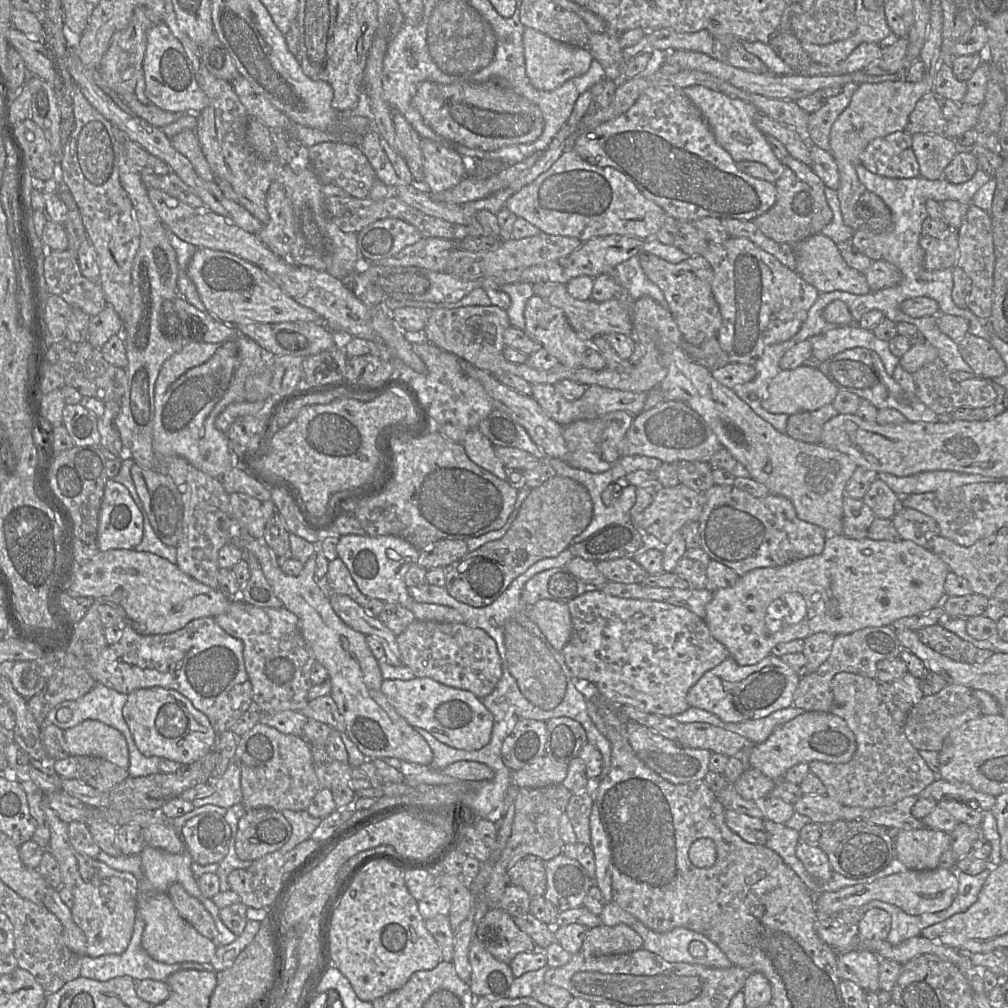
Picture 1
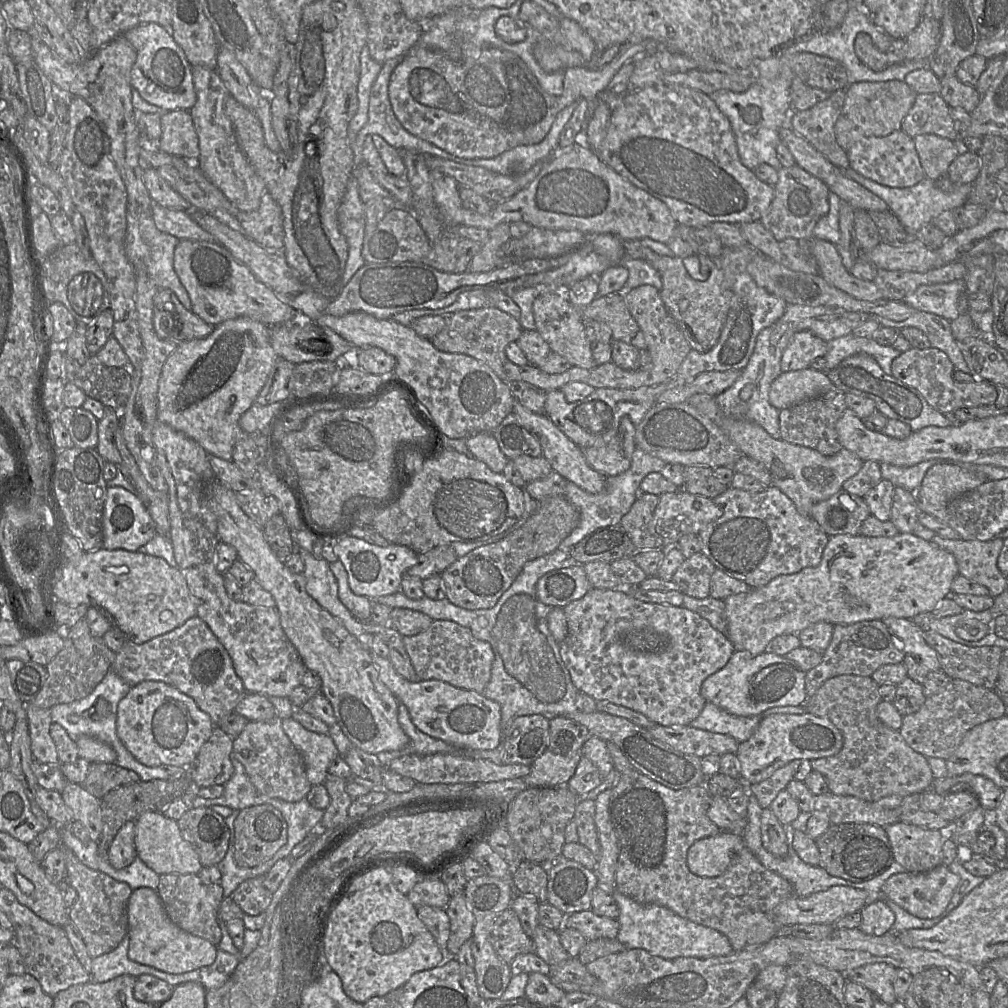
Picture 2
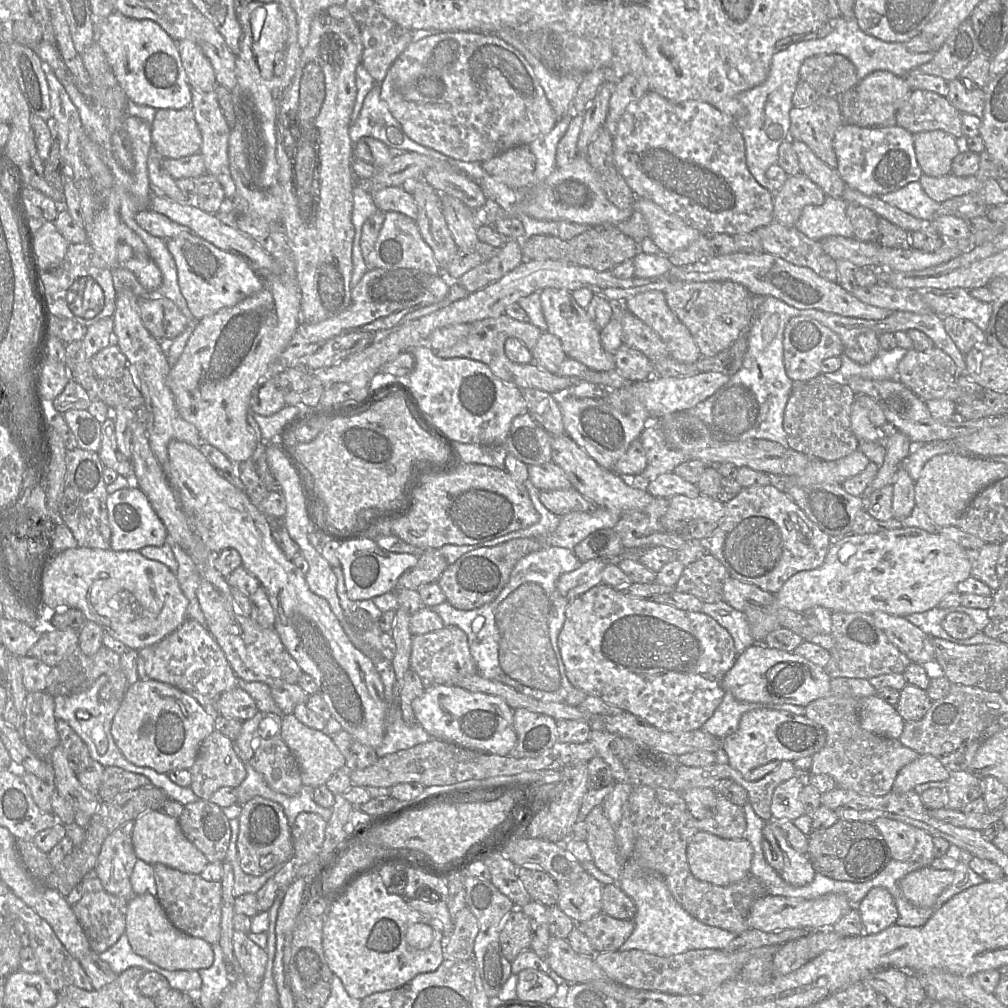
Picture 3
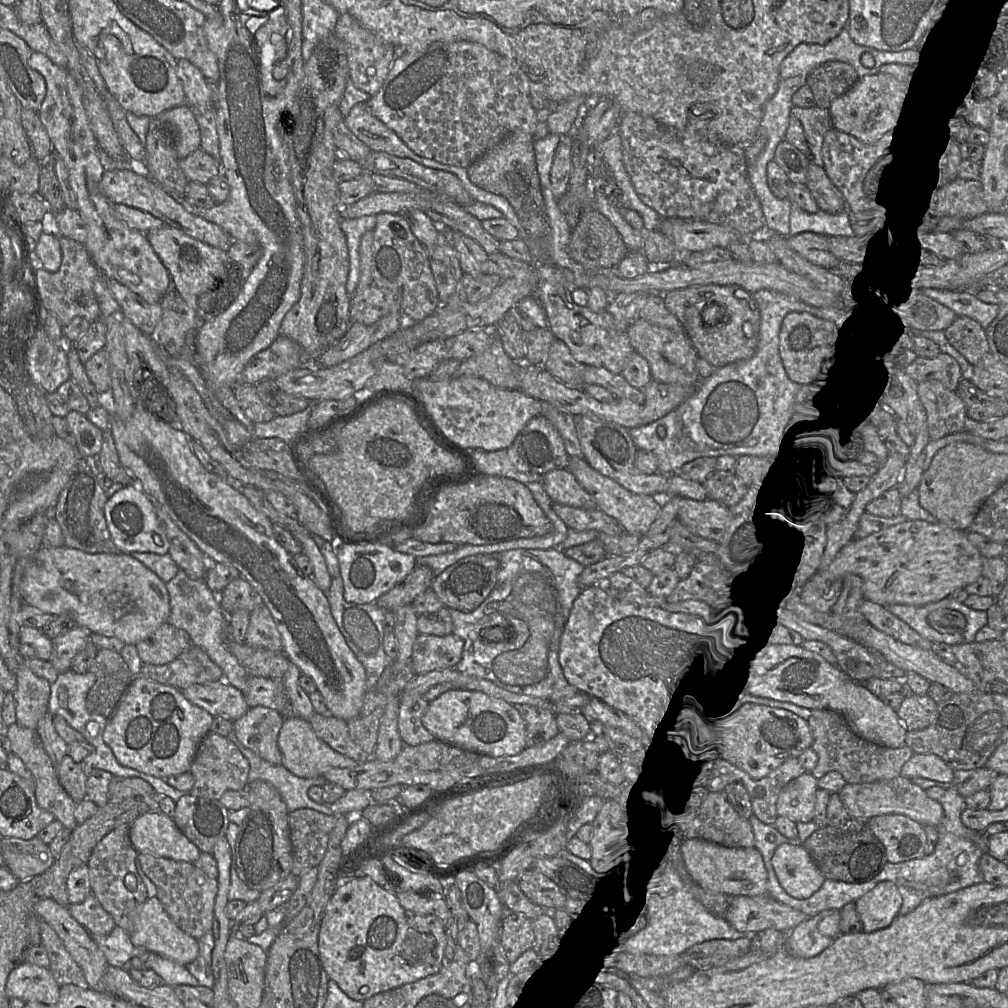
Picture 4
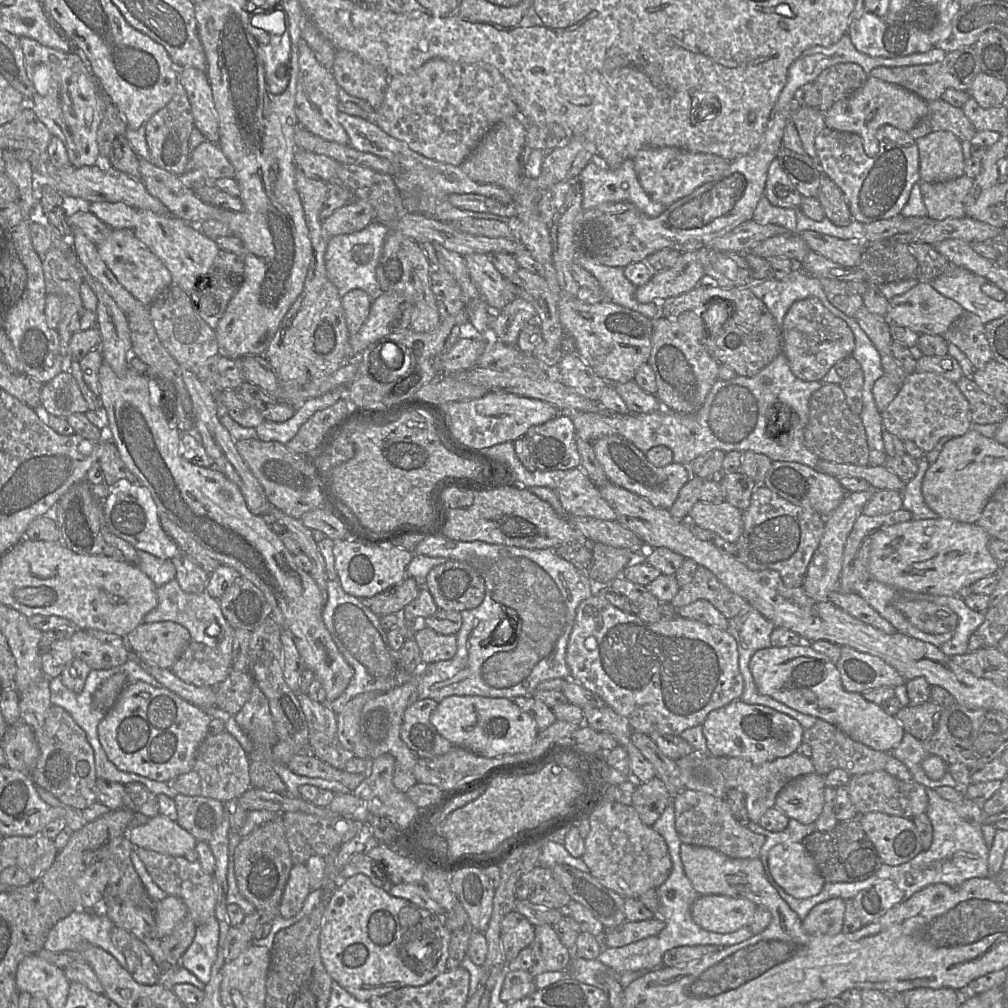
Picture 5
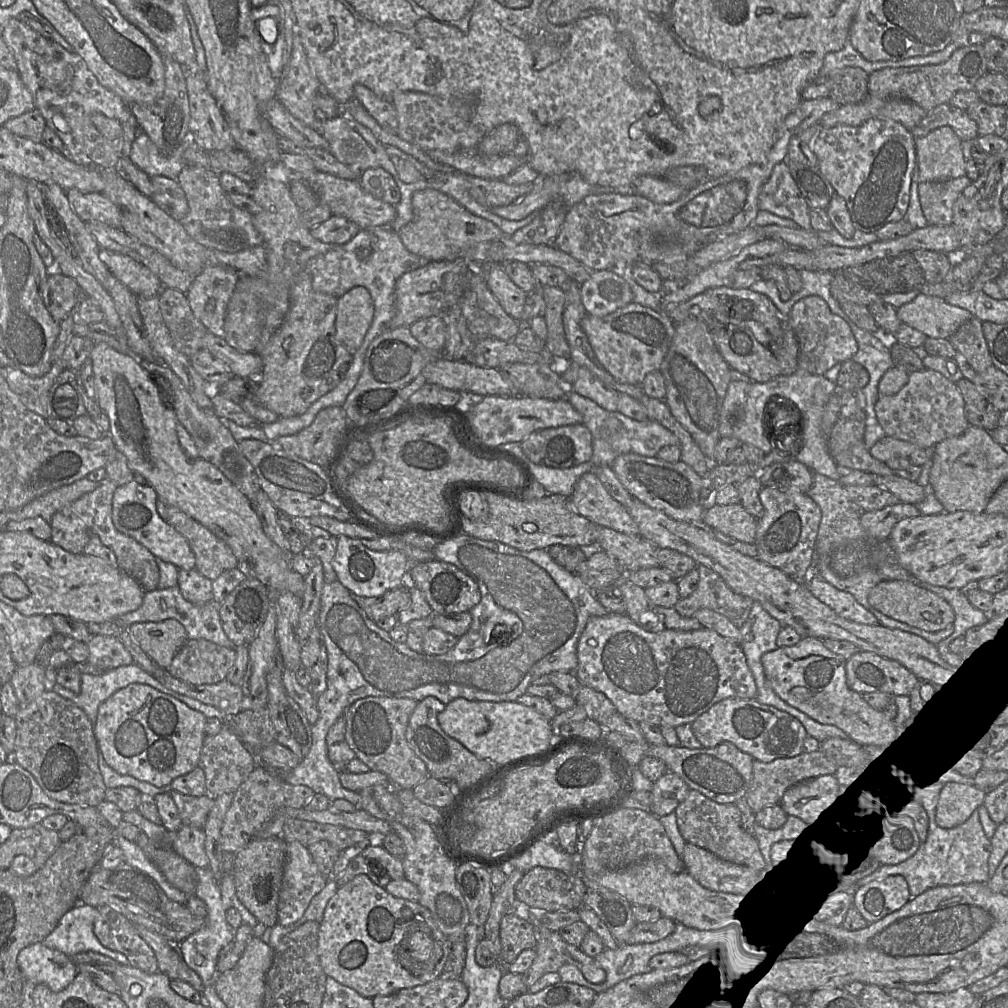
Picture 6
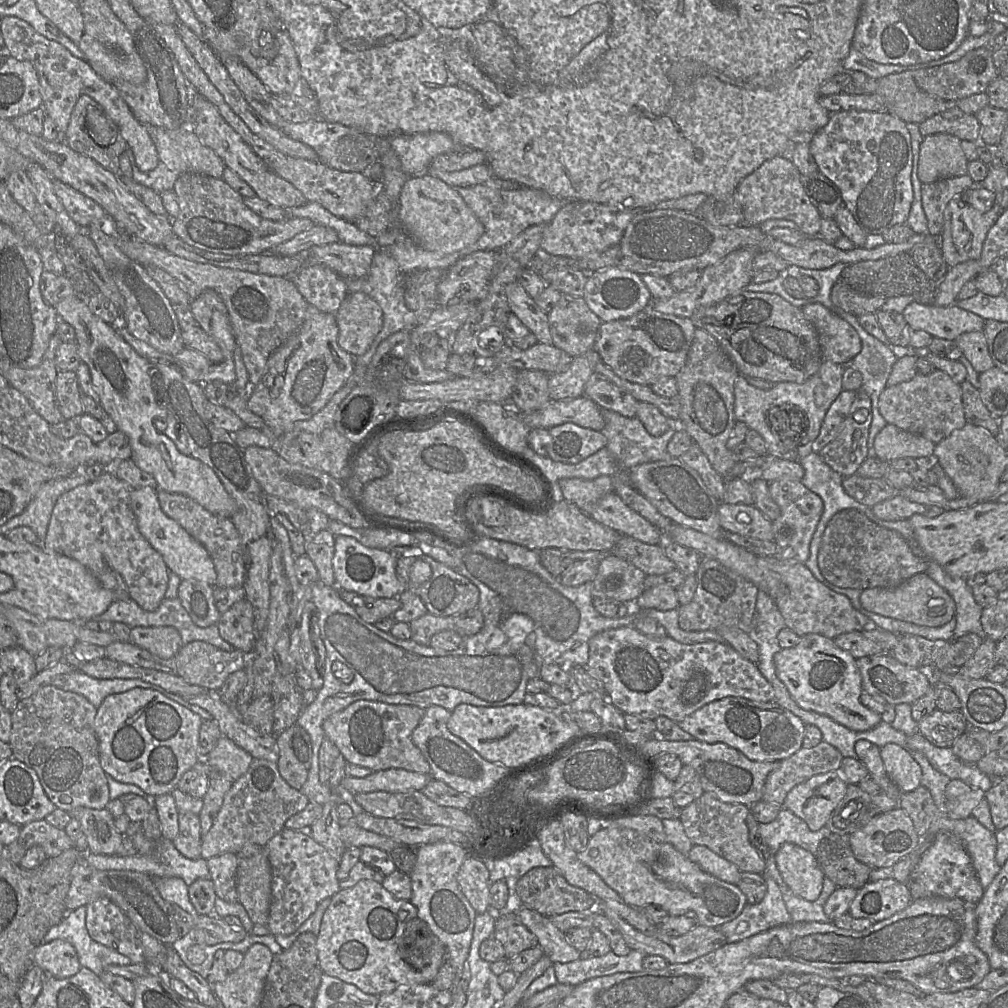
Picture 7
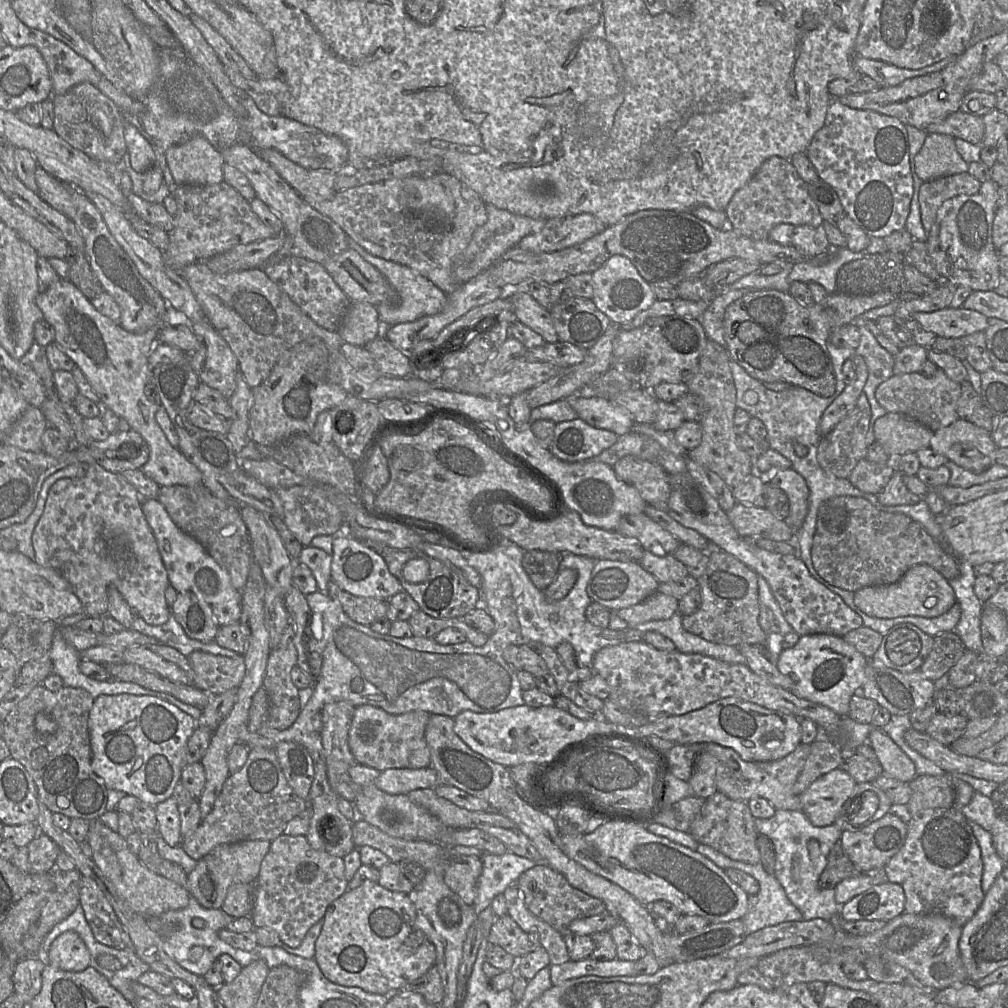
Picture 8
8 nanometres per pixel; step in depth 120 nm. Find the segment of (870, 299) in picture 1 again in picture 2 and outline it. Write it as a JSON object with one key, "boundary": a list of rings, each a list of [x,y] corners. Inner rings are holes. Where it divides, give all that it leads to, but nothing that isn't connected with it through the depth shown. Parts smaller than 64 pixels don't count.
{"boundary":[[[851,168],[843,170],[845,176],[856,181],[864,188],[880,197],[888,205],[889,210],[898,218],[900,223],[908,232],[910,238],[926,224],[932,223],[933,219],[940,215],[943,211],[952,211],[953,209],[963,206],[972,190],[972,184],[957,185],[950,193],[941,191],[936,181],[927,179],[926,177],[915,186],[906,188],[893,188],[878,184],[877,182],[865,178]],[[963,279],[949,283],[922,285],[907,295],[903,302],[915,310],[933,313],[950,323],[958,318],[957,301],[966,291]]]}

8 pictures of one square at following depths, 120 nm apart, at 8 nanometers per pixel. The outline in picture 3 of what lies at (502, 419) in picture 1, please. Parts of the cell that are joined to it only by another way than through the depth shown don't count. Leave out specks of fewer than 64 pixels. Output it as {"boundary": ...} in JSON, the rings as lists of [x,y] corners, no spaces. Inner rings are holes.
{"boundary":[[[525,411],[512,420],[503,447],[528,466],[541,465],[551,461],[551,439],[552,435]]]}

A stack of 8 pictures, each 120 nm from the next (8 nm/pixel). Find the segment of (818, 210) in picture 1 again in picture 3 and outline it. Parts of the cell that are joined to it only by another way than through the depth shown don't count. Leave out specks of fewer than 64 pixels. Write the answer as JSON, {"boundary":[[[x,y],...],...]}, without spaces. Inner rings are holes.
{"boundary":[[[803,173],[789,176],[783,187],[774,192],[774,222],[795,227],[806,206],[821,206],[826,197],[823,190]]]}

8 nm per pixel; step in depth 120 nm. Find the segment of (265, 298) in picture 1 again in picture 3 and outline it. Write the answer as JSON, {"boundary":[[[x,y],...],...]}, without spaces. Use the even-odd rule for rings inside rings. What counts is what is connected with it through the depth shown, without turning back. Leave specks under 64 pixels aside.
{"boundary":[[[181,233],[168,239],[167,248],[176,264],[181,294],[195,319],[232,307],[263,288],[263,276],[244,259],[217,248],[193,233]]]}

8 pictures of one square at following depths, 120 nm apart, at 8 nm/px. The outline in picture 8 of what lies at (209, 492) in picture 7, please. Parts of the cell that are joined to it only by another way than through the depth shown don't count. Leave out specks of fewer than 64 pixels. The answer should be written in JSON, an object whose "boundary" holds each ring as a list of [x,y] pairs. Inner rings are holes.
{"boundary":[[[59,279],[49,287],[42,289],[36,297],[36,304],[42,311],[44,319],[55,330],[54,342],[83,371],[105,408],[112,410],[119,418],[126,420],[131,429],[139,433],[143,438],[149,448],[149,458],[140,470],[160,487],[202,484],[202,474],[199,469],[169,443],[155,420],[155,414],[162,404],[154,382],[152,390],[148,391],[146,387],[149,356],[155,344],[158,343],[157,336],[161,327],[150,328],[142,333],[126,331],[120,326],[120,323],[113,322],[97,311],[90,300],[68,279]]]}

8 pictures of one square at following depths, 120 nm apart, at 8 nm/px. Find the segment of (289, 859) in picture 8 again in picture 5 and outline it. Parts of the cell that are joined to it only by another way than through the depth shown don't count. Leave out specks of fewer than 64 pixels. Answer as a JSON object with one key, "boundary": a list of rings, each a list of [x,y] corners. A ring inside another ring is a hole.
{"boundary":[[[293,865],[280,901],[279,915],[285,919],[295,916],[310,892],[310,876],[306,865]]]}

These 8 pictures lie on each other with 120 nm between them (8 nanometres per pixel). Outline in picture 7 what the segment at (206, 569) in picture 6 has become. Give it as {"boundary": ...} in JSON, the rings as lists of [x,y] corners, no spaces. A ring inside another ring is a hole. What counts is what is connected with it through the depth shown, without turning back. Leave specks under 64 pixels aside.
{"boundary":[[[157,489],[157,499],[163,513],[176,521],[190,536],[204,546],[216,571],[214,587],[239,588],[244,583],[244,560],[241,537],[230,518],[212,514],[193,499],[179,493]]]}

